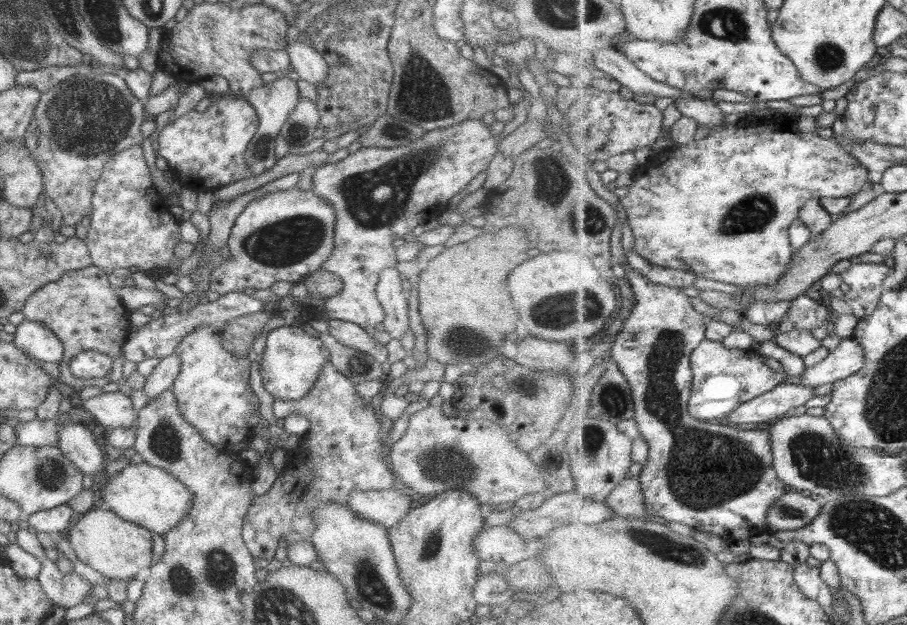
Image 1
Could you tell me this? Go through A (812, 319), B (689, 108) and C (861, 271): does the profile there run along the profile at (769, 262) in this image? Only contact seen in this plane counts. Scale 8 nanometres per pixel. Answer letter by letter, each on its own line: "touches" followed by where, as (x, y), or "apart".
A: apart
B: touches (718, 126)
C: apart

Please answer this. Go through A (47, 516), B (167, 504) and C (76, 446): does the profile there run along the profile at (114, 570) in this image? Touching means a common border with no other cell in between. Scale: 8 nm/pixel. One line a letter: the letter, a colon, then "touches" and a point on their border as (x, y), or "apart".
A: touches (70, 524)
B: touches (126, 521)
C: apart

